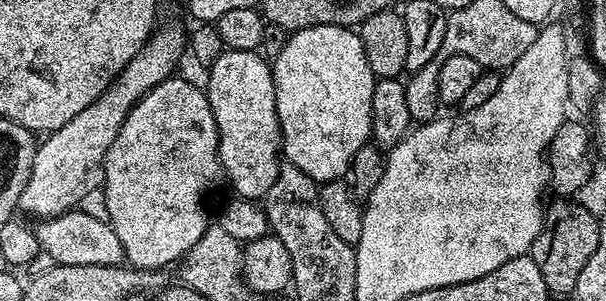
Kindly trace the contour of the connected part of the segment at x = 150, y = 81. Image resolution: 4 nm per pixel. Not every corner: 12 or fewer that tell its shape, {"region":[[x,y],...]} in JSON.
{"region":[[156,30],[93,105],[38,144],[18,210],[50,221],[100,190],[126,115],[174,76]]}

